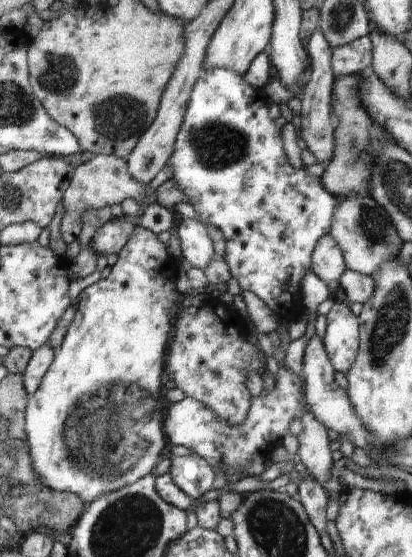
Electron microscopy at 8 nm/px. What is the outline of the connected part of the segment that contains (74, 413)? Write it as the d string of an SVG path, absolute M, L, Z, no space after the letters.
M137 225L117 256L107 278L88 286L77 297L75 317L61 347L54 350L53 363L39 389L31 396L26 419L35 469L43 477L43 485L78 494L87 505L99 495L125 488L151 474L165 445L159 379L167 333L177 313L173 305L175 279L171 281L169 275L171 255L151 230Z

